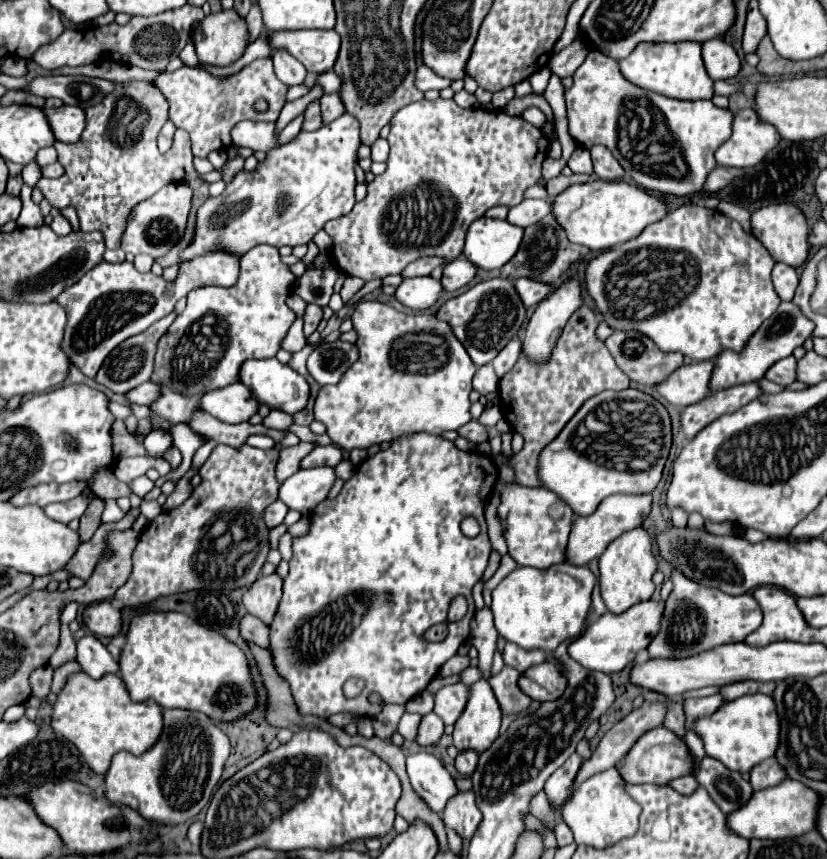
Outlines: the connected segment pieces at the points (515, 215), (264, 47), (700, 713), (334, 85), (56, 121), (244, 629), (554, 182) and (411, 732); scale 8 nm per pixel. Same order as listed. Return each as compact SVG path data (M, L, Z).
M524 199L516 207L508 211L508 221L518 227L528 227L532 223L538 223L550 213L550 205L544 199Z
M262 33L254 43L252 43L252 47L248 47L246 49L246 53L244 53L244 57L236 63L236 65L230 65L230 67L212 67L212 65L204 65L201 64L209 73L214 73L214 75L228 75L228 73L236 73L236 71L240 71L244 65L248 65L248 63L252 63L254 59L266 59L266 57L270 57L270 53L272 53L272 49L270 49L270 41L268 41L268 33Z
M720 695L702 697L702 699L686 699L684 701L684 715L686 715L686 729L692 729L692 723L700 717L712 715L722 705Z
M334 71L316 75L316 85L322 87L324 93L336 93L340 89L340 77Z
M62 105L58 109L44 109L54 137L64 143L76 143L84 131L84 109Z
M246 613L244 619L240 619L240 635L242 639L268 649L268 625L264 625L260 619L256 619L250 613Z
M558 175L558 177L554 177L554 179L550 179L550 181L546 183L546 191L556 197L556 195L560 195L564 189L568 189L570 185L574 185L574 183L588 183L588 181L592 181L592 177L588 177L588 175L570 175L570 177Z
M404 713L400 719L400 725L398 725L398 733L402 733L406 741L414 741L420 719L422 719L422 715L418 715L418 713Z

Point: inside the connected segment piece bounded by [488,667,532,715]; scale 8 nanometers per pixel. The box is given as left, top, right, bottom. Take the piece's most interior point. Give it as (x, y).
(505, 684)

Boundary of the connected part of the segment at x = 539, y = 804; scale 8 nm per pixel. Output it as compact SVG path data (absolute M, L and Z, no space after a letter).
M540 791L540 795L534 795L534 797L532 797L530 813L532 813L534 817L538 817L540 821L544 821L548 827L554 827L556 821L554 821L554 817L552 817L552 813L550 813L548 807L550 807L550 803L548 803L548 799L546 799L546 793Z

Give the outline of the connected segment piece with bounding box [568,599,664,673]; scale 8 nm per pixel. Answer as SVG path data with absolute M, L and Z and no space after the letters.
M650 599L644 603L632 605L628 611L624 611L620 615L604 613L598 621L588 625L588 629L582 637L578 637L576 641L572 641L568 645L568 655L590 671L602 671L602 673L622 671L628 663L634 661L634 657L640 649L648 647L652 635L656 635L662 611L664 611L664 603L656 603Z

